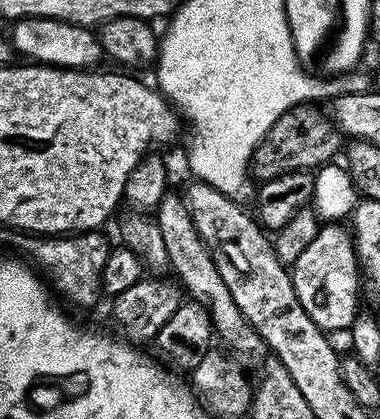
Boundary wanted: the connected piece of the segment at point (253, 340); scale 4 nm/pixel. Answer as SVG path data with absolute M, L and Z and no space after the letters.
M168 192L160 200L153 217L161 228L161 237L165 239L165 252L170 269L175 269L178 283L186 290L194 301L207 307L211 314L211 324L214 333L224 342L222 345L228 351L236 350L239 354L251 354L254 350L264 349L263 340L259 337L233 300L229 296L229 288L225 288L225 280L221 280L221 272L217 272L214 253L203 237L197 232L197 228L191 219L191 209L187 206L182 193Z

